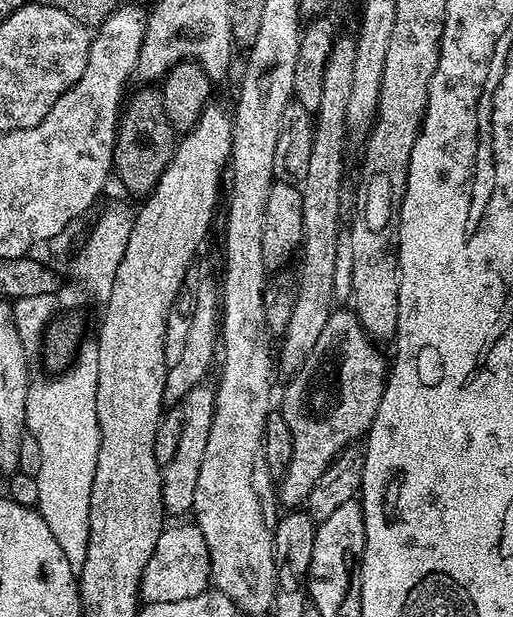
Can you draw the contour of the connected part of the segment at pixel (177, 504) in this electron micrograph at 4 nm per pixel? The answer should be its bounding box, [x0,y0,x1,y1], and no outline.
[163,380,215,515]

